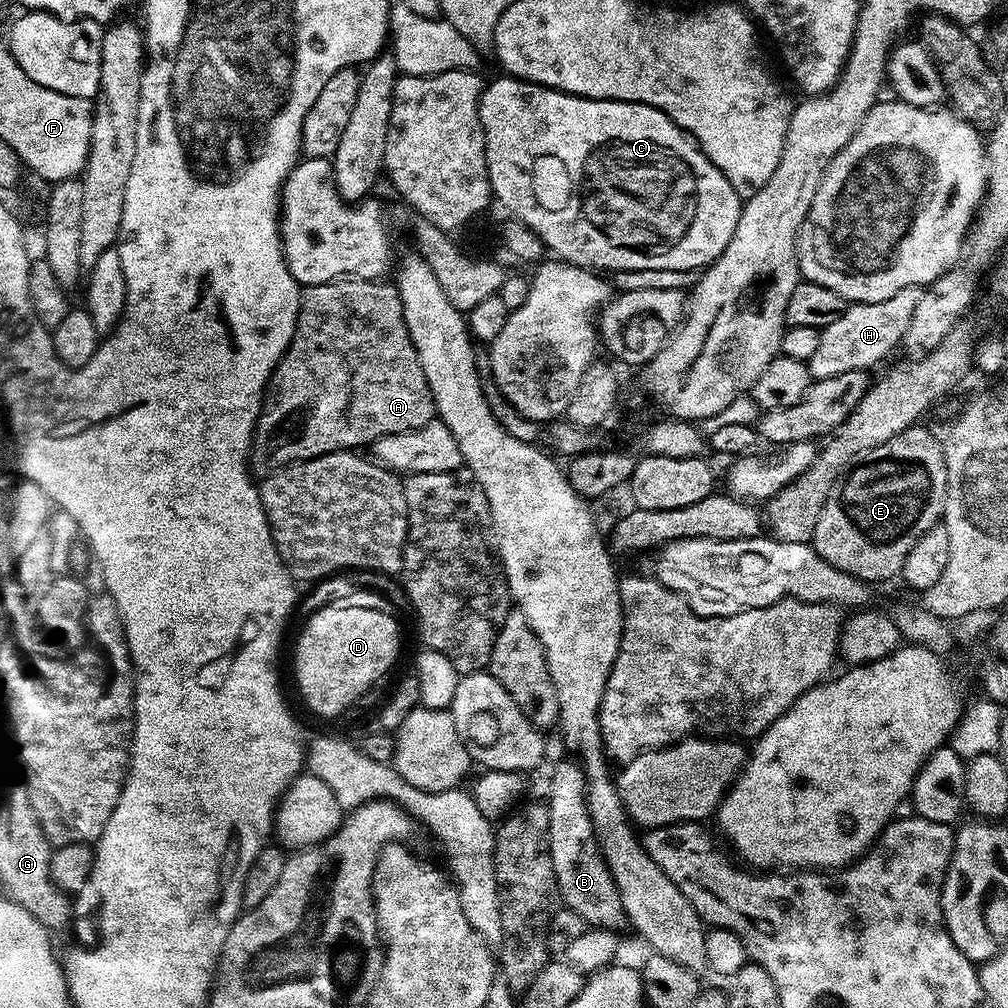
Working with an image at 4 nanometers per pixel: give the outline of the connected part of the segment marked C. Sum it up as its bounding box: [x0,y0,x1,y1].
[480,75,742,274]

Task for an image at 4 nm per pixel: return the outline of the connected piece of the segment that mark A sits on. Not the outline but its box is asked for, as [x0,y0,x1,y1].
[250,278,436,474]

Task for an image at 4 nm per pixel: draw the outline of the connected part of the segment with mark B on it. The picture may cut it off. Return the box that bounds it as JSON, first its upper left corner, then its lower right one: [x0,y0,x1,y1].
[546,758,629,933]

